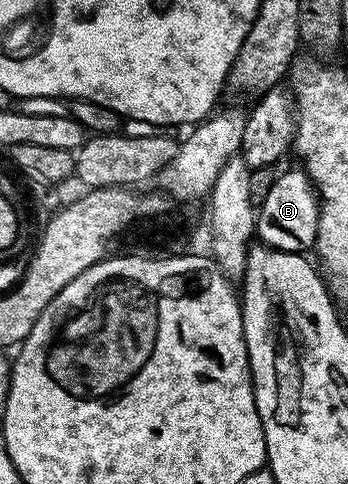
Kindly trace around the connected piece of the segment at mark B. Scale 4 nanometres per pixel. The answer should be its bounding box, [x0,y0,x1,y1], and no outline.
[255,166,319,254]

